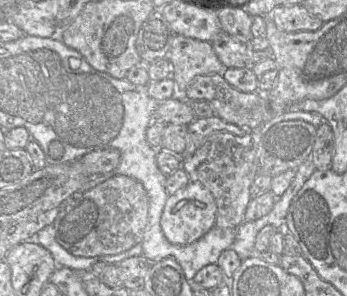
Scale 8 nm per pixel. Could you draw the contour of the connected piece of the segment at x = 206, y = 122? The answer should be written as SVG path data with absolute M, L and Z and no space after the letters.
M217 116L196 118L188 124L187 145L183 154L178 155L182 155L183 159L191 156L214 133L230 132L237 136L243 136L249 131L251 129L228 123Z

